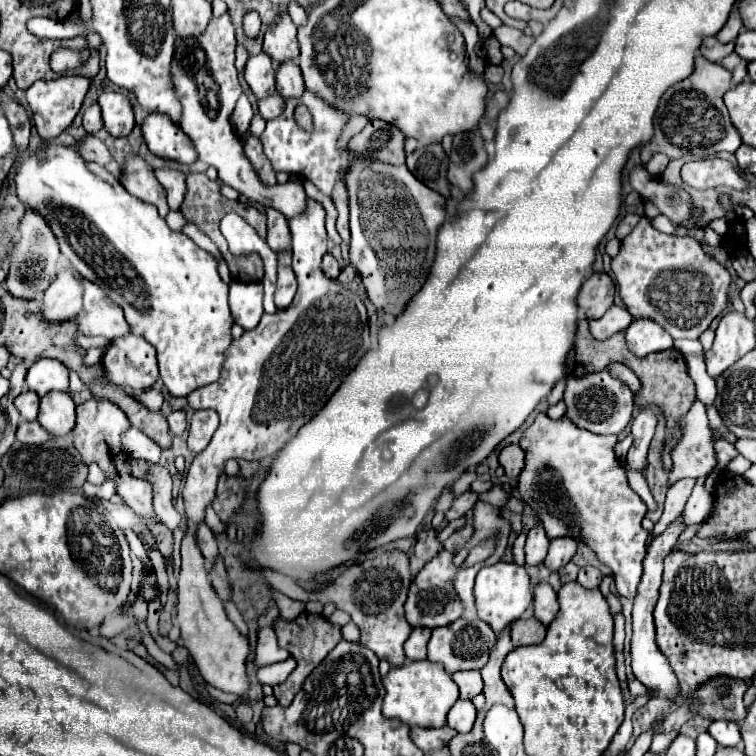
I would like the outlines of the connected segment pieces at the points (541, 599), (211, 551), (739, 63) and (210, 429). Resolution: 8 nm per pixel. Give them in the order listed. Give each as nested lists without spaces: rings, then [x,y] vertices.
[[[542,582],[534,588],[534,616],[542,624],[550,624],[558,614],[558,596],[550,584]]]
[[[202,522],[196,526],[196,544],[202,550],[204,558],[208,564],[212,564],[218,558],[218,548],[216,548],[216,538],[212,530]]]
[[[736,52],[728,54],[728,56],[722,60],[722,66],[732,72],[732,84],[734,84],[734,86],[740,84],[740,82],[746,78],[746,66],[748,66],[748,62],[742,60]]]
[[[196,410],[190,420],[188,448],[194,454],[200,454],[208,446],[216,428],[218,428],[218,414],[214,410]]]

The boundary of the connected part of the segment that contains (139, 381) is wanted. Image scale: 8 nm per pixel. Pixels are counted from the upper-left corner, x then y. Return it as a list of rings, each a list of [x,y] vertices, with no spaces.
[[[130,332],[104,348],[102,368],[104,376],[116,386],[142,392],[152,388],[158,378],[156,350],[142,336]]]

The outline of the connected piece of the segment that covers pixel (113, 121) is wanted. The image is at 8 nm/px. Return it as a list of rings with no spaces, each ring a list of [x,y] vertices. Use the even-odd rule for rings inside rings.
[[[104,92],[98,98],[104,128],[112,136],[128,136],[134,128],[134,112],[130,100],[120,92]]]

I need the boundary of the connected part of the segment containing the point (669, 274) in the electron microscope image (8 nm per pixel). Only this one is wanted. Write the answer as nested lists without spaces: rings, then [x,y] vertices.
[[[640,220],[640,224],[622,240],[620,254],[612,258],[612,272],[616,276],[618,292],[628,312],[634,318],[650,318],[656,320],[674,340],[676,338],[698,338],[710,322],[726,310],[728,304],[728,286],[732,282],[728,270],[720,266],[716,260],[710,260],[698,242],[690,234],[668,236],[656,230],[650,220]]]

